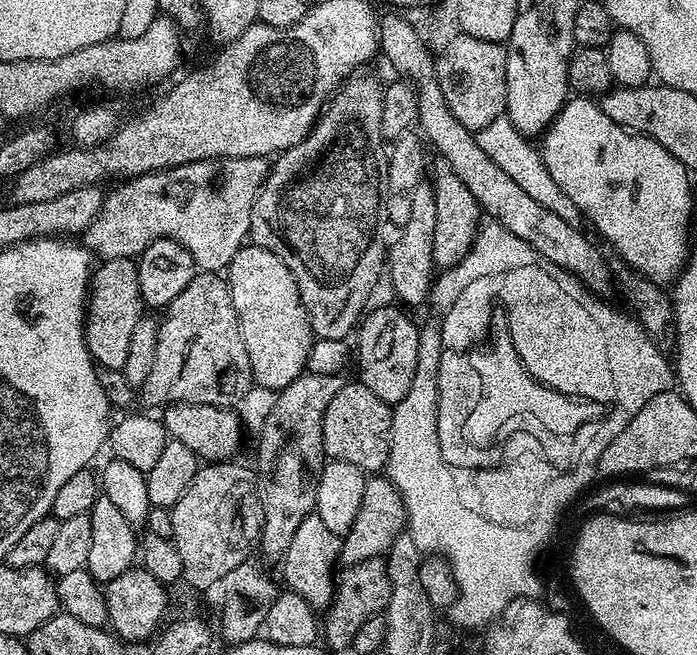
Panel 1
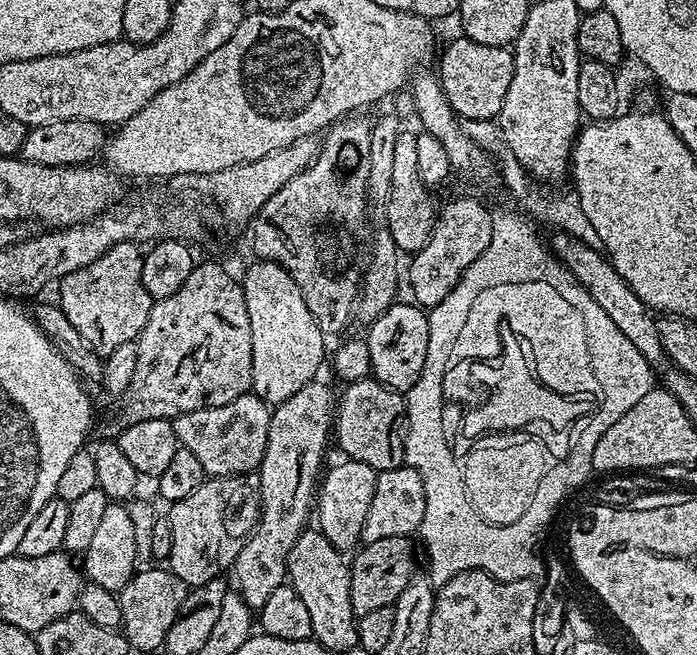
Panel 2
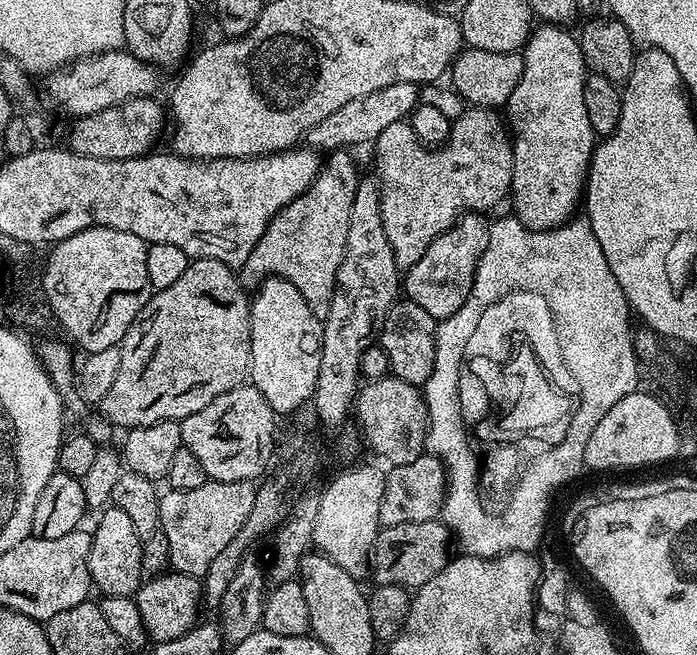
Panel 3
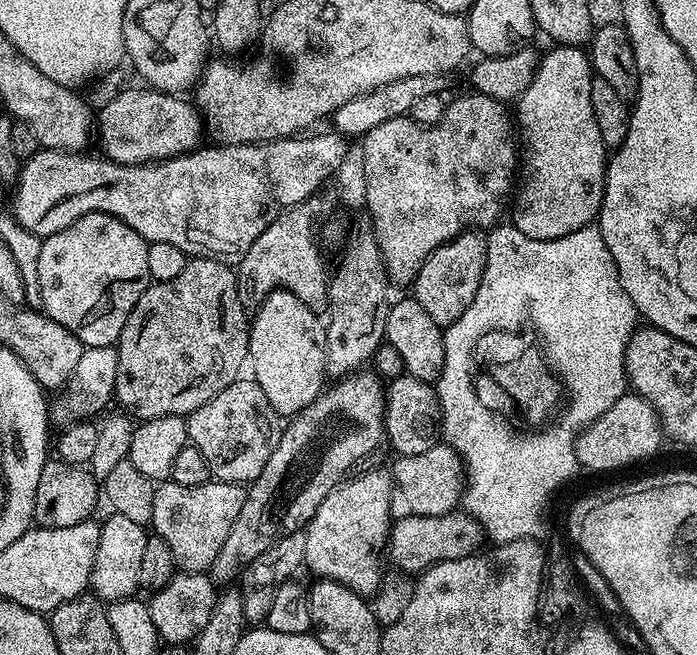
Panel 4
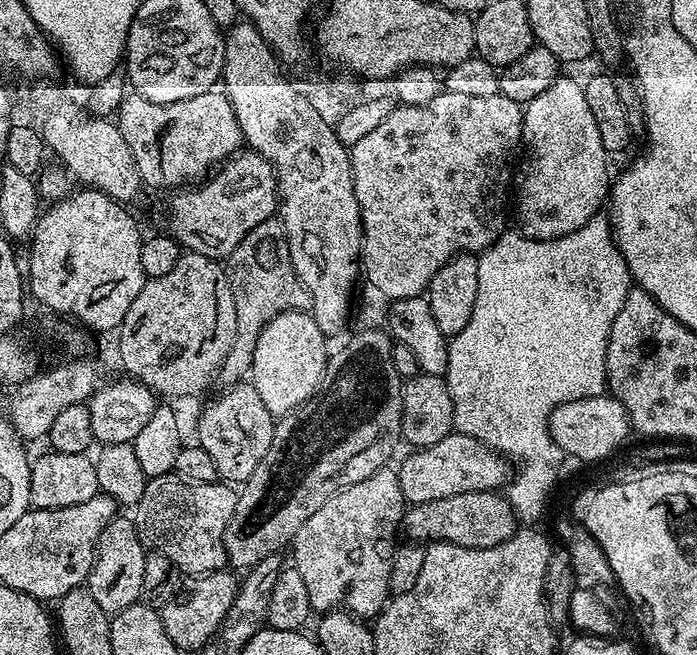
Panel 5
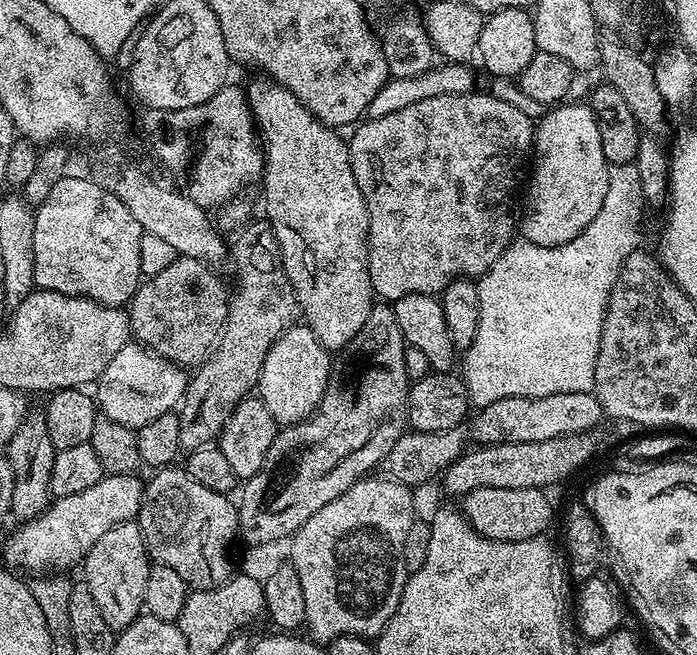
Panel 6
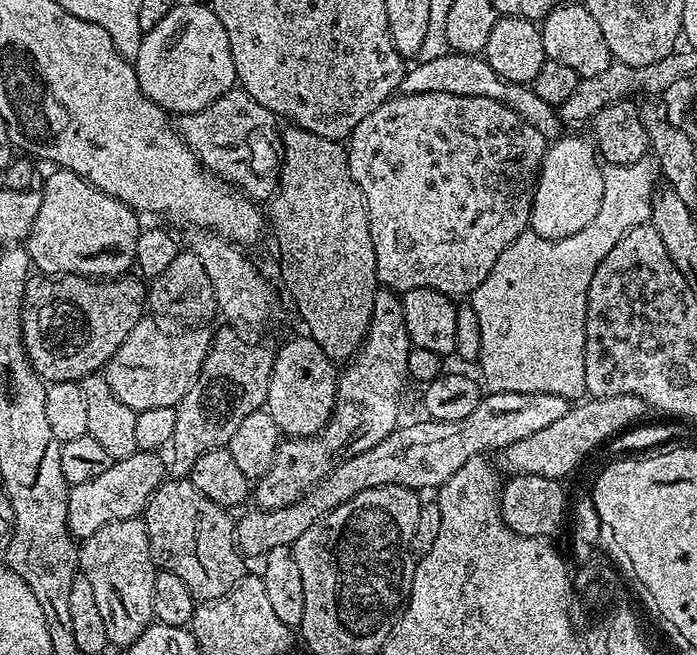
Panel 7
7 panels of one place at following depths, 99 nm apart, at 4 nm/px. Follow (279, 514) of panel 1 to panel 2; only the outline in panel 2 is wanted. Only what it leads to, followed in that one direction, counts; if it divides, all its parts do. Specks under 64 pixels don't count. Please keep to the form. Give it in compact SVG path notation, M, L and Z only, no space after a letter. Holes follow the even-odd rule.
M313 382L302 386L298 394L286 398L286 402L275 405L271 409L270 434L266 434L266 454L262 454L262 462L258 469L260 477L260 521L256 529L248 535L242 550L238 550L238 558L234 558L230 569L235 591L240 593L246 606L259 610L266 606L270 594L278 590L286 582L288 575L288 559L290 550L294 550L294 542L298 542L300 533L304 531L307 518L314 510L314 495L318 490L318 481L322 476L324 462L324 446L330 442L330 431L334 416L334 392L321 382Z

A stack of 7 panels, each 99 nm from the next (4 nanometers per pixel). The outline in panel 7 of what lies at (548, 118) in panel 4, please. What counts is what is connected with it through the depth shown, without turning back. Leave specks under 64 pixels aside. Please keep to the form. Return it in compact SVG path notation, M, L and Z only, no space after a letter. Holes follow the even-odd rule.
M561 134L544 149L544 161L540 164L540 176L536 179L536 193L532 199L530 228L547 240L561 240L570 238L570 234L578 234L578 230L590 226L598 214L604 193L604 168L598 159L595 143L584 136Z

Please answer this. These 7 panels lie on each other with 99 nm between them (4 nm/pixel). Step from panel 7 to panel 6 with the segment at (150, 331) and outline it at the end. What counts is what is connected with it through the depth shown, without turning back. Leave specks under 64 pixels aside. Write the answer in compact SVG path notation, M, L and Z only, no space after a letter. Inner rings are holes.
M130 342L122 346L122 350L110 358L110 366L102 370L100 379L94 385L94 399L103 419L135 430L173 411L184 399L189 379L189 373L183 367L145 350L139 343Z

